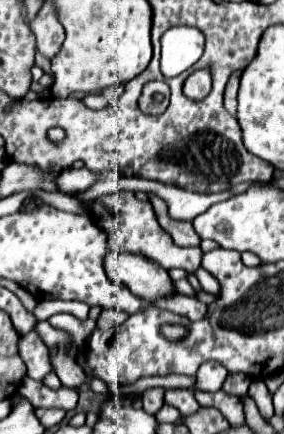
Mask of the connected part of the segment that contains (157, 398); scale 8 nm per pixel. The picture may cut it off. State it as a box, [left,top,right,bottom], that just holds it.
[143,388,165,414]

